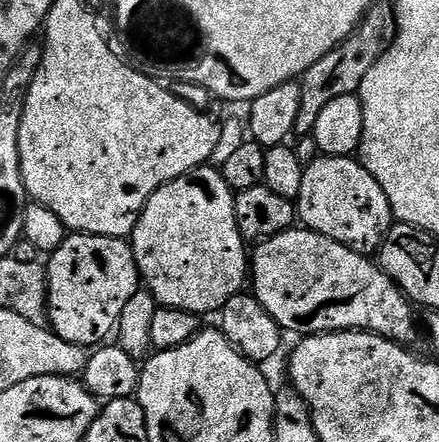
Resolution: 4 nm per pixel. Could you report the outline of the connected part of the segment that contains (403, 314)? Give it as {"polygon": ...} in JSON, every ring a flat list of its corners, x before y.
{"polygon":[[294,225,288,231,255,244,250,255,250,291,285,332,297,331,300,337,325,335,331,331,372,331,388,339,404,341,416,331,412,324,414,307,408,296,369,256,359,255,303,225]]}

